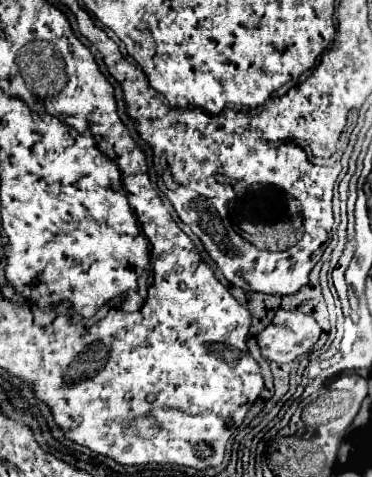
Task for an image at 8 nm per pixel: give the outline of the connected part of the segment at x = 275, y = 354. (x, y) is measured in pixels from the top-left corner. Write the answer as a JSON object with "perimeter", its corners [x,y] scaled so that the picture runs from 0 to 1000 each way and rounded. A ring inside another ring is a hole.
{"perimeter":[[[777,652],[766,662],[739,662],[734,677],[691,702],[691,719],[712,753],[766,765],[825,740],[852,719],[858,702],[863,686],[836,660]]]}

